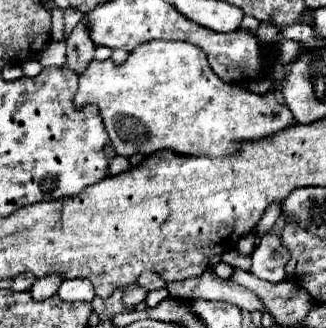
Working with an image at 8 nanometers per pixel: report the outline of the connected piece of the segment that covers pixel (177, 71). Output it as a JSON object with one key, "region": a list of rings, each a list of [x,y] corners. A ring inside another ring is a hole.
{"region":[[[166,40],[144,42],[144,44],[136,46],[136,50],[132,50],[130,56],[128,56],[122,64],[114,64],[112,60],[102,60],[102,62],[100,62],[100,60],[92,60],[92,62],[86,66],[84,74],[80,74],[78,78],[80,78],[80,82],[78,82],[78,92],[76,92],[76,96],[74,96],[74,106],[76,106],[76,108],[82,108],[82,106],[86,106],[86,104],[98,106],[98,112],[100,112],[100,116],[102,116],[104,128],[106,128],[106,132],[108,132],[108,136],[110,136],[110,140],[112,140],[112,146],[114,146],[116,154],[126,156],[126,158],[130,158],[130,156],[134,156],[134,154],[146,154],[146,156],[150,156],[150,154],[160,152],[160,150],[172,150],[172,152],[178,152],[178,154],[224,156],[224,154],[232,154],[232,150],[236,148],[234,144],[236,144],[238,140],[258,140],[258,138],[264,138],[264,136],[268,136],[268,134],[274,134],[274,132],[284,130],[286,126],[294,124],[292,112],[290,112],[284,104],[280,104],[272,92],[268,92],[266,96],[260,96],[260,94],[254,94],[254,92],[244,90],[244,88],[240,88],[240,86],[232,86],[232,84],[222,82],[222,80],[212,72],[212,68],[208,66],[206,54],[204,54],[198,46],[194,46],[194,44],[190,44],[190,42],[166,42]]]}

